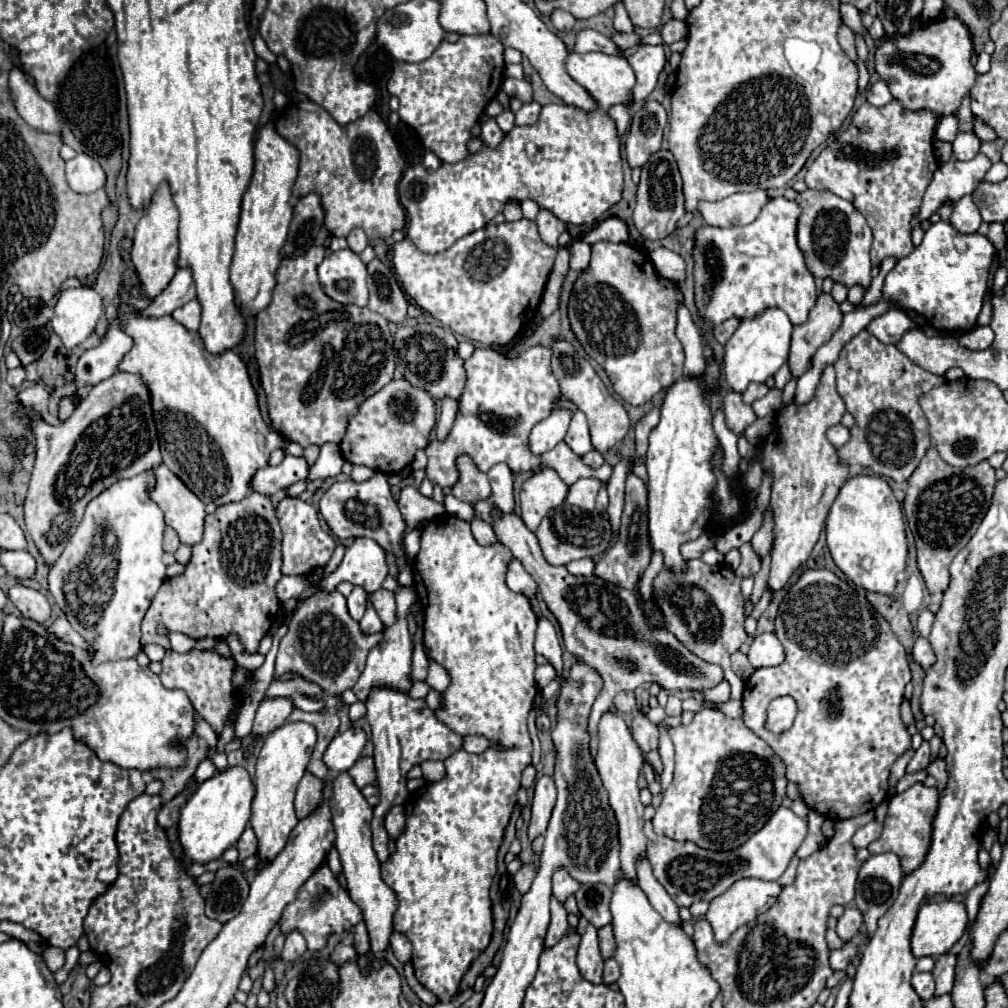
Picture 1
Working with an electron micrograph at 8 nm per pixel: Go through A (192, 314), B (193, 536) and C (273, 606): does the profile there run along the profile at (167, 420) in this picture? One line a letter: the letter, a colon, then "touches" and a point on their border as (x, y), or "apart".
A: touches (182, 324)
B: touches (184, 483)
C: touches (235, 500)

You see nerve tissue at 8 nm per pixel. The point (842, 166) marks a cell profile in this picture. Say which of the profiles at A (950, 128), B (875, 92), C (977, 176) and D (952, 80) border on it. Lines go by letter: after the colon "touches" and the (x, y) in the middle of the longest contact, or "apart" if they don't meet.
A: touches (935, 129)
B: touches (879, 106)
C: touches (926, 189)
D: touches (917, 110)

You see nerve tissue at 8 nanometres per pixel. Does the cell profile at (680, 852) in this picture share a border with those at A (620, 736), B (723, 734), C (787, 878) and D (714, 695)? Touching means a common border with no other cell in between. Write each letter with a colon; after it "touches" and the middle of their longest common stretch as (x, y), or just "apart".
A: touches (646, 837)
B: touches (709, 848)
C: touches (786, 868)
D: apart

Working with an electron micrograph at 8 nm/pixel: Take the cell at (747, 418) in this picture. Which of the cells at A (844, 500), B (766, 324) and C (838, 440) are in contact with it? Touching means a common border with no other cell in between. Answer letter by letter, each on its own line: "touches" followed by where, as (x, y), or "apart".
A: apart
B: touches (733, 391)
C: apart

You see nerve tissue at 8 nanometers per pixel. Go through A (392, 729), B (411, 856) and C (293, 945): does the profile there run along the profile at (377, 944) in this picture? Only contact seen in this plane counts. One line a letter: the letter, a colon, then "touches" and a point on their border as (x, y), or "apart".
A: touches (371, 838)
B: touches (394, 896)
C: apart

